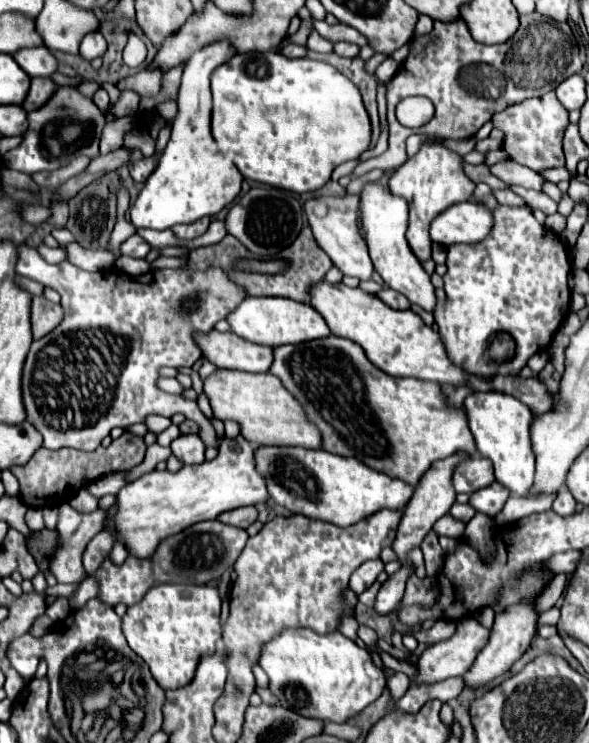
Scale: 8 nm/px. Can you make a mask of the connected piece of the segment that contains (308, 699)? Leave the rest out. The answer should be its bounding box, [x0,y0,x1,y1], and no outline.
[259,629,385,723]

